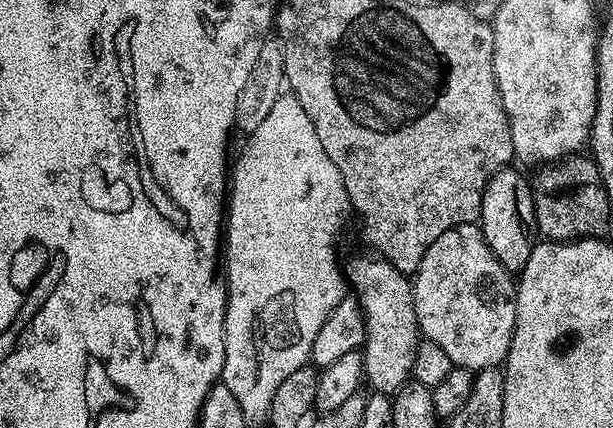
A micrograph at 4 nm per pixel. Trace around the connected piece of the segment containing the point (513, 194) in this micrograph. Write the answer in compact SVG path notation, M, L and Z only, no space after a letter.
M503 168L492 175L484 192L480 225L488 248L492 248L492 256L496 256L496 260L500 260L500 264L511 275L521 275L539 237L532 186L528 178L517 174L514 168Z

